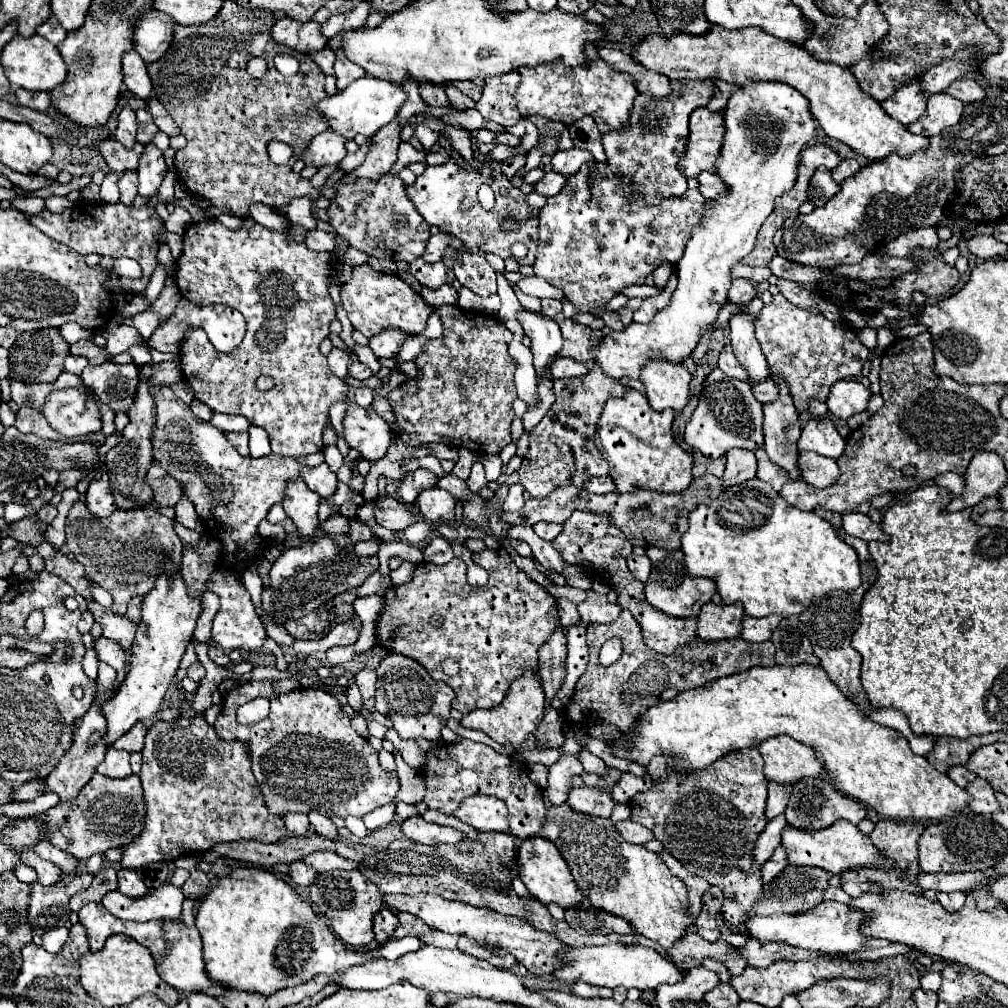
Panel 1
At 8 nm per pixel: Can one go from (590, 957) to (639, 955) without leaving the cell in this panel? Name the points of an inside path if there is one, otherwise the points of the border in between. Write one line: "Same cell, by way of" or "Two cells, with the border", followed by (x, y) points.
Same cell, by way of (614, 960)

